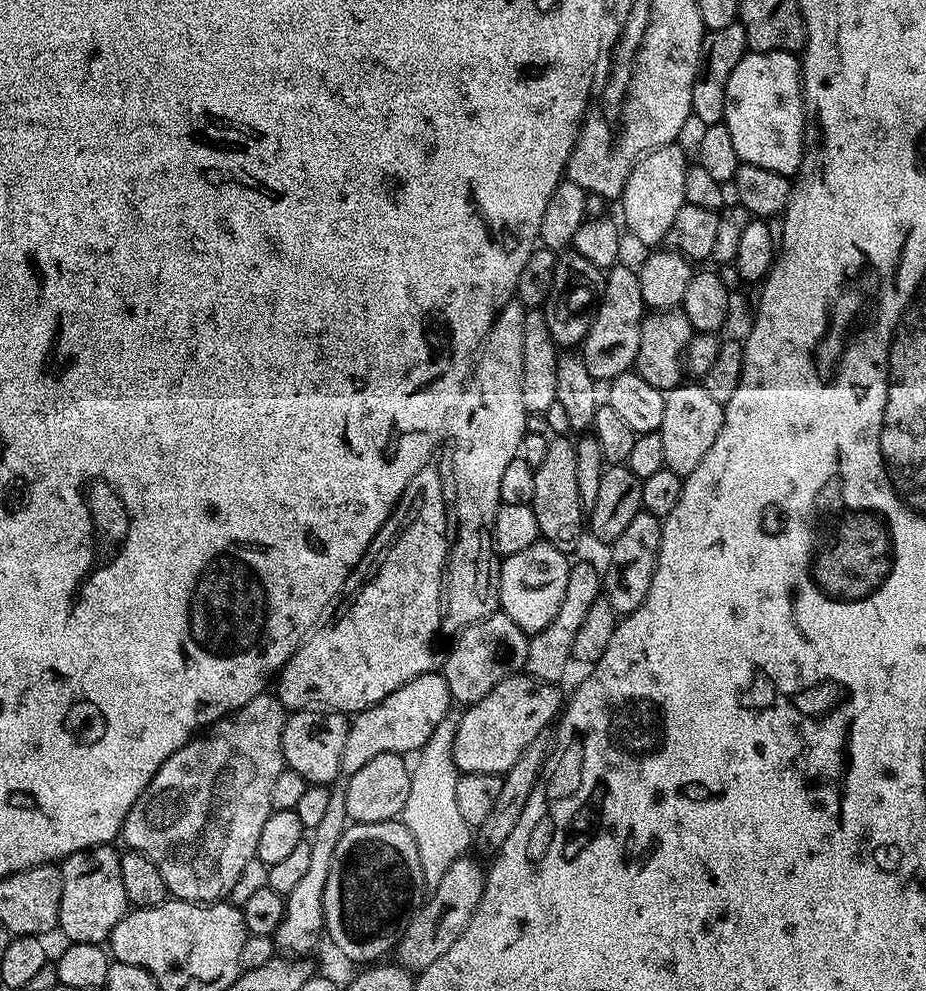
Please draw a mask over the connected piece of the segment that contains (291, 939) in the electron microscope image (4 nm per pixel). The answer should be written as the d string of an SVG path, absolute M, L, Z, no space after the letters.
M336 787L330 791L330 802L326 805L326 811L322 814L322 819L318 821L318 826L311 829L310 866L307 868L305 876L294 885L294 890L288 892L284 902L284 917L274 937L277 949L284 951L285 948L286 951L297 952L300 956L314 951L320 944L320 936L322 940L325 935L324 891L326 890L326 878L330 874L334 846L338 846L345 828L350 823L346 810L346 794L343 787Z

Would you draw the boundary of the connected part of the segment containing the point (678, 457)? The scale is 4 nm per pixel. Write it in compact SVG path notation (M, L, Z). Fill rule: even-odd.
M685 382L679 388L672 389L665 395L666 411L662 413L662 426L660 437L662 438L662 454L664 455L664 467L674 470L679 476L689 476L706 458L706 450L714 446L714 438L718 438L718 432L722 430L724 421L724 405L714 402L710 394L706 394L703 383Z

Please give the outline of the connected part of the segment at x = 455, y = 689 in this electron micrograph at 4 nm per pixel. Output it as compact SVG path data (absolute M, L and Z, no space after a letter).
M499 610L485 620L467 625L455 640L456 645L449 650L444 668L442 664L442 674L457 705L467 706L486 698L486 694L490 694L503 680L524 668L529 637Z

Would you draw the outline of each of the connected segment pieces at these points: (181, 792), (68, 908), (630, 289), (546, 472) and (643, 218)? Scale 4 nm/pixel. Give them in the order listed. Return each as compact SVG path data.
M261 694L256 696L250 702L246 702L246 706L242 706L229 716L222 717L221 720L216 721L203 734L197 735L189 740L186 746L182 746L174 754L170 754L170 758L166 758L166 762L162 762L158 774L154 774L154 778L146 786L146 790L142 790L138 802L134 802L130 814L124 819L122 840L128 843L127 847L131 851L141 852L143 856L150 858L150 862L154 862L154 866L158 866L158 874L162 874L162 882L166 882L169 893L175 899L193 902L223 901L231 893L234 882L238 882L238 874L242 874L242 870L246 865L256 859L258 838L262 835L262 825L266 823L266 818L270 818L270 814L273 812L270 793L275 780L278 779L278 774L282 774L282 770L286 767L284 751L282 750L282 734L284 733L285 719L286 709L276 699L275 695Z
M97 846L76 852L62 861L62 902L60 903L59 931L64 931L65 941L73 944L103 945L118 926L118 922L129 911L130 905L126 898L126 890L122 886L121 853L115 852L112 846Z
M620 262L608 268L606 275L608 277L605 280L603 277L602 291L594 308L592 325L582 341L584 365L598 382L611 382L635 365L640 349L640 328L646 319L639 271Z
M549 439L546 459L542 466L535 469L534 498L531 502L534 518L538 518L541 537L547 543L557 546L572 546L586 522L586 516L579 505L575 454L576 445L571 439Z
M673 142L664 144L661 148L653 148L637 163L641 164L636 169L628 172L622 197L624 220L628 223L629 230L644 244L667 241L670 226L674 226L674 218L678 218L678 210L682 210L685 204L684 187L690 161L680 146Z

